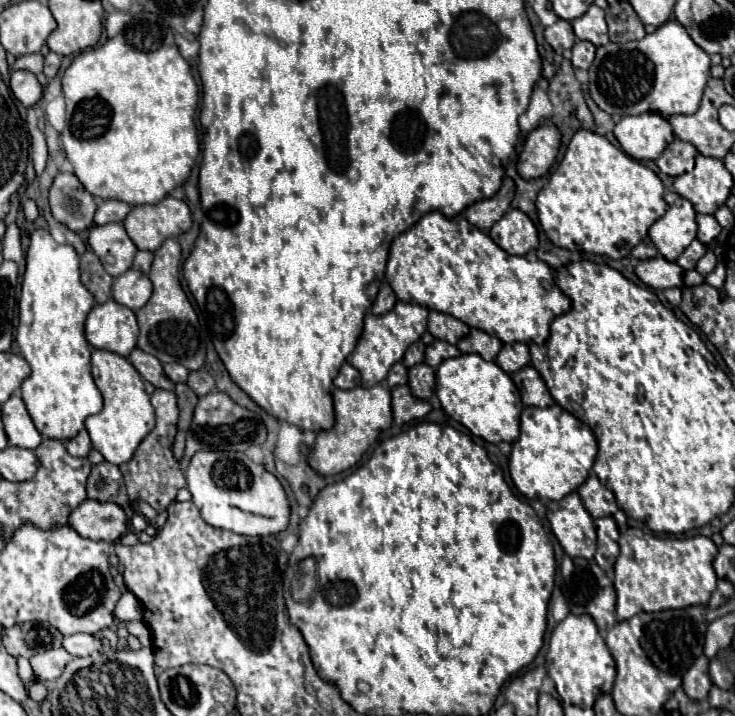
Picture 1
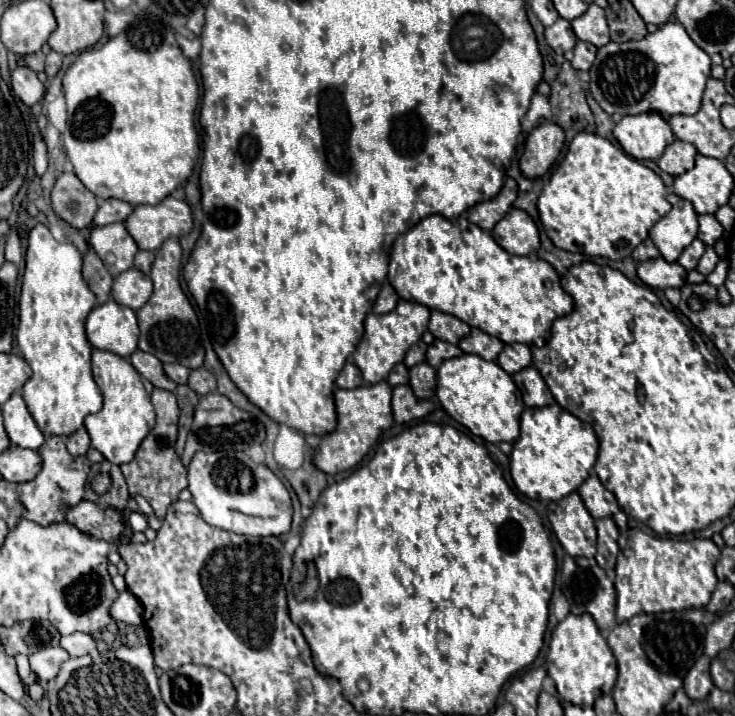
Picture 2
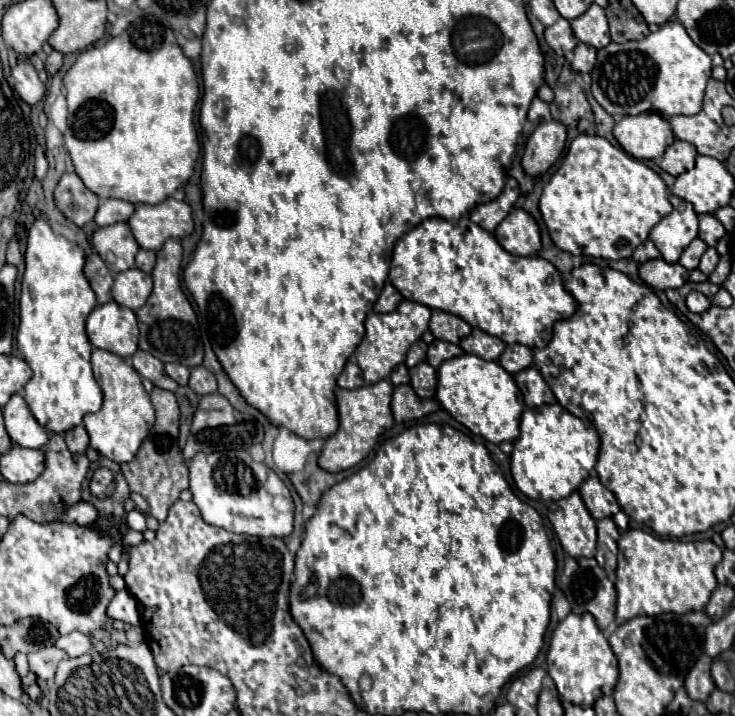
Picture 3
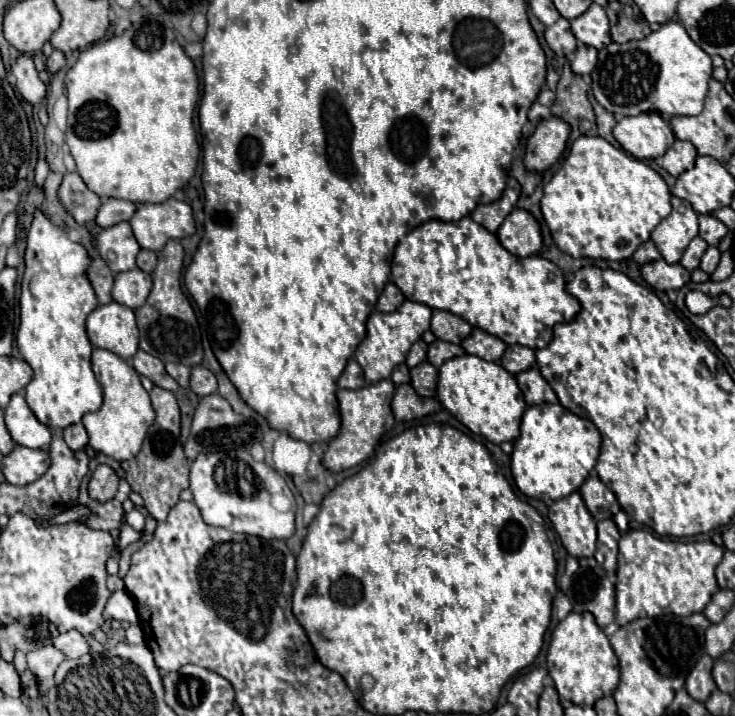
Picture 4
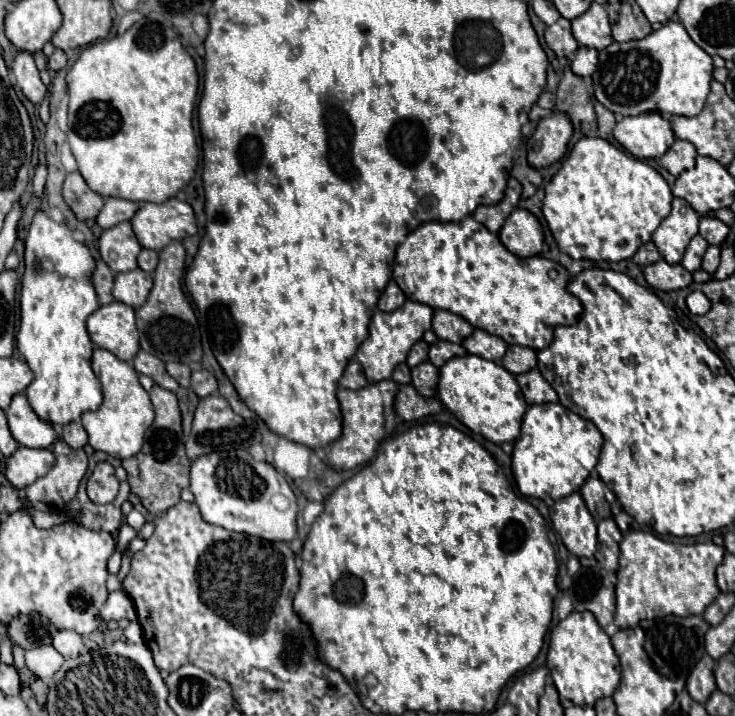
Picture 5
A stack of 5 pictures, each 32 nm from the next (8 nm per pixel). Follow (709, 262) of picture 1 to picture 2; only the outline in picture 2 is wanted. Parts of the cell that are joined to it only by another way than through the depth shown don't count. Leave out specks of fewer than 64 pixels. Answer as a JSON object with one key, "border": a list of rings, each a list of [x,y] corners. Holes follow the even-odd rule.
{"border":[[[706,248],[706,252],[704,252],[704,256],[700,258],[700,262],[698,262],[698,266],[696,266],[696,270],[700,272],[700,274],[704,274],[704,276],[708,276],[712,270],[714,270],[714,266],[716,266],[716,262],[718,262],[718,256],[716,256],[716,252],[714,252],[714,248]]]}

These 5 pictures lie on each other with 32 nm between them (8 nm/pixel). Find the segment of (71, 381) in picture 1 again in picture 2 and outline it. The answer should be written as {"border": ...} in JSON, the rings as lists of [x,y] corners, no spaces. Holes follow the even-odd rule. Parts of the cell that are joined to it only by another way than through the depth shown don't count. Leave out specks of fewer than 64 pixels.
{"border":[[[42,224],[32,228],[30,246],[26,250],[26,272],[22,276],[22,294],[20,294],[20,324],[16,332],[18,348],[24,360],[32,368],[32,376],[22,388],[22,398],[38,424],[44,436],[70,436],[84,424],[88,414],[96,414],[102,408],[102,394],[92,378],[90,370],[90,342],[84,334],[84,322],[96,296],[88,290],[82,280],[82,256],[70,242],[58,242],[50,230]]]}

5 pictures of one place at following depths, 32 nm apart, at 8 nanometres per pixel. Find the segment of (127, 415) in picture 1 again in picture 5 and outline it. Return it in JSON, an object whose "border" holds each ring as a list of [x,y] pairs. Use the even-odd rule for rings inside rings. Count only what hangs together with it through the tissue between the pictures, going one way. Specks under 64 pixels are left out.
{"border":[[[94,348],[92,370],[102,384],[104,402],[98,410],[82,414],[82,424],[88,432],[88,444],[94,450],[102,450],[110,456],[116,456],[118,460],[132,458],[140,452],[142,442],[144,442],[144,432],[150,428],[154,420],[154,408],[152,408],[150,396],[138,382],[138,374],[134,366],[120,360],[108,350]]]}

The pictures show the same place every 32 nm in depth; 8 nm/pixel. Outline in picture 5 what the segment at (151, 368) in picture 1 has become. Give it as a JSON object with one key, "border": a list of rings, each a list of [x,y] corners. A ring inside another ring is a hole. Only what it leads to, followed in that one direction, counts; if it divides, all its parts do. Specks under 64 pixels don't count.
{"border":[[[138,350],[136,358],[134,358],[134,368],[136,368],[136,372],[150,376],[154,380],[154,384],[158,384],[158,386],[162,386],[170,392],[178,390],[178,382],[172,376],[168,376],[168,372],[164,368],[164,362],[158,360],[156,356],[152,356],[144,350]]]}

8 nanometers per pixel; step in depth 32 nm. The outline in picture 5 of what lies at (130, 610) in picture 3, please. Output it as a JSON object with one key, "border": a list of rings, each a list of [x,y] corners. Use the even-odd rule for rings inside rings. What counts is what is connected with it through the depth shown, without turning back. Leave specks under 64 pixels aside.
{"border":[[[116,590],[116,592],[110,592],[106,604],[100,610],[100,618],[104,622],[122,620],[122,618],[134,622],[136,620],[136,608],[132,606],[132,600],[130,600],[130,596],[126,592]]]}

